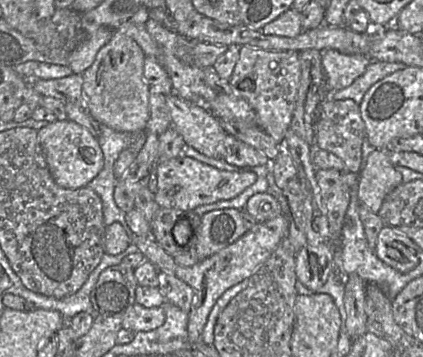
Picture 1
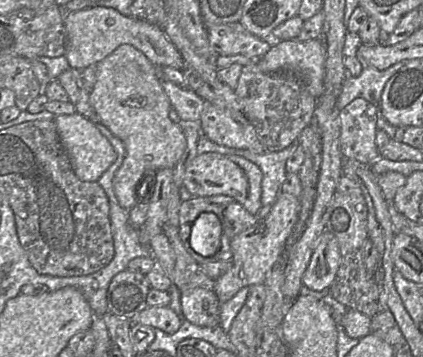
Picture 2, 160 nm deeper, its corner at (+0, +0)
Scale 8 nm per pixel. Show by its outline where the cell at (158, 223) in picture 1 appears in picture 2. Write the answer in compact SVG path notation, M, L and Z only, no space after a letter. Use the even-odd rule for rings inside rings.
M191 197L181 202L179 207L179 237L187 252L199 263L205 264L219 260L204 257L196 252L190 244L190 234L193 223L197 217L204 212L216 214L223 222L223 210L225 206L212 203L209 197Z

